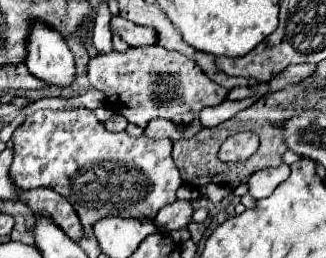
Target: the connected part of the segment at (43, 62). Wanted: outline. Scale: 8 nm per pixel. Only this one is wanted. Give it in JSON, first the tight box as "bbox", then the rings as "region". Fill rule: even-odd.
{"bbox":[27,22,75,88],"region":[[[45,22],[31,26],[27,42],[27,68],[49,86],[67,88],[75,82],[75,60],[63,36]]]}

